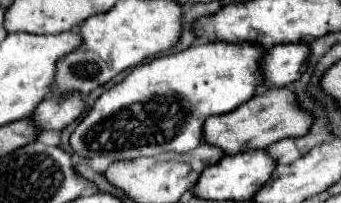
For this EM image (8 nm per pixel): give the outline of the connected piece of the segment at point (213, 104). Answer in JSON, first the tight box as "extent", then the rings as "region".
{"extent":[69,42,263,160],"region":[[[195,42],[183,52],[157,56],[151,62],[133,68],[123,82],[105,90],[73,130],[69,144],[75,154],[83,158],[107,156],[111,160],[137,160],[141,156],[157,156],[163,152],[185,154],[201,144],[203,122],[213,114],[225,114],[247,102],[259,86],[257,64],[263,50],[253,44],[225,44],[225,42]]]}

